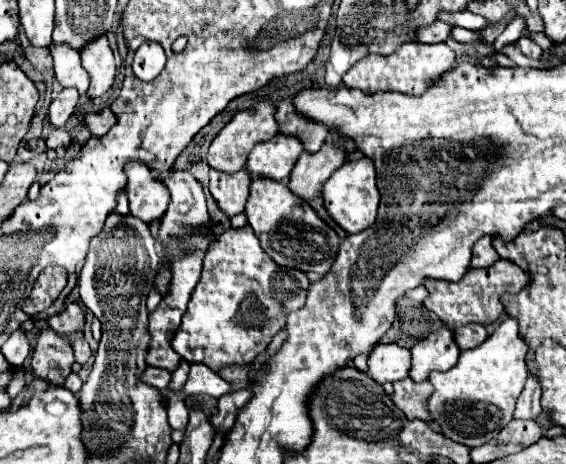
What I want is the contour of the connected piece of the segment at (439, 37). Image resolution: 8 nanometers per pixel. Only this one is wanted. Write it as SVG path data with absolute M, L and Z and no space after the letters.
M432 23L428 27L422 27L418 29L418 35L416 35L416 41L422 41L422 43L444 43L452 33L452 25L448 23Z

